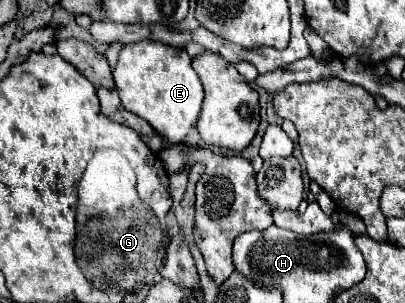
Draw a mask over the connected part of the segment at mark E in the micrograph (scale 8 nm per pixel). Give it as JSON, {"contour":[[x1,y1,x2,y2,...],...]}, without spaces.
{"contour":[[153,40,125,44,119,52,113,80,123,108,147,120,163,138,167,138,167,144,183,142,195,126,201,112,203,86,183,48,173,48]]}

